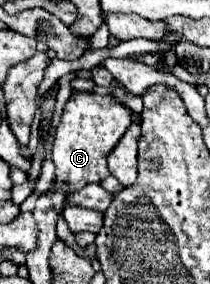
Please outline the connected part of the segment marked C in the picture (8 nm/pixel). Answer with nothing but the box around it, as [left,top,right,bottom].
[51,92,131,192]

